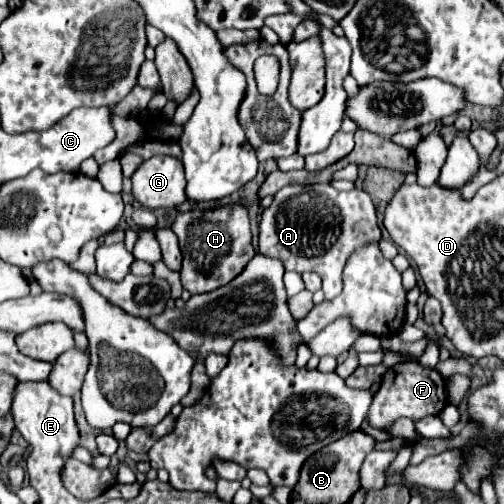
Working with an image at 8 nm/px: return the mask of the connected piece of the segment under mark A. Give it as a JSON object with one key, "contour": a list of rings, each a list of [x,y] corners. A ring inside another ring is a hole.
{"contour":[[[304,184],[304,186],[284,186],[274,194],[274,202],[264,210],[260,220],[258,252],[264,256],[278,258],[286,270],[294,272],[316,272],[322,278],[322,290],[326,300],[332,300],[342,292],[342,268],[354,252],[356,246],[362,246],[370,240],[380,240],[382,234],[376,222],[376,208],[370,196],[364,190],[338,192],[330,184]]]}

